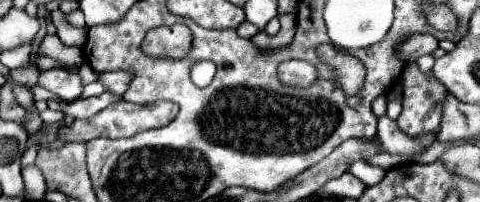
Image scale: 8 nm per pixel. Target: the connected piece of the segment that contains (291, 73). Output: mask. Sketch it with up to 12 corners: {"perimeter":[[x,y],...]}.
{"perimeter":[[305,60],[279,66],[279,80],[291,88],[307,88],[317,68]]}

